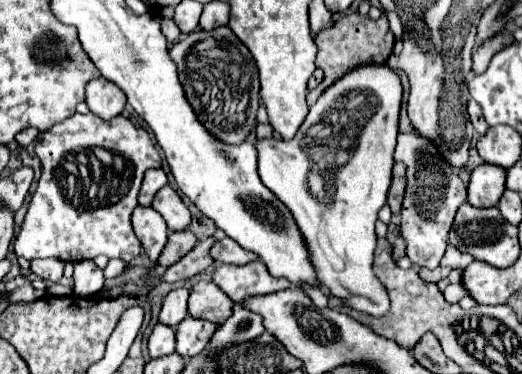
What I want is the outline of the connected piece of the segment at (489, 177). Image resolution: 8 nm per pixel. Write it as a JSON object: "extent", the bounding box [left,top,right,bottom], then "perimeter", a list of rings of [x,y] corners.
{"extent":[468,164,506,208],"perimeter":[[[480,164],[472,170],[472,178],[468,184],[468,204],[478,208],[496,206],[502,198],[506,182],[506,170],[494,164]]]}

